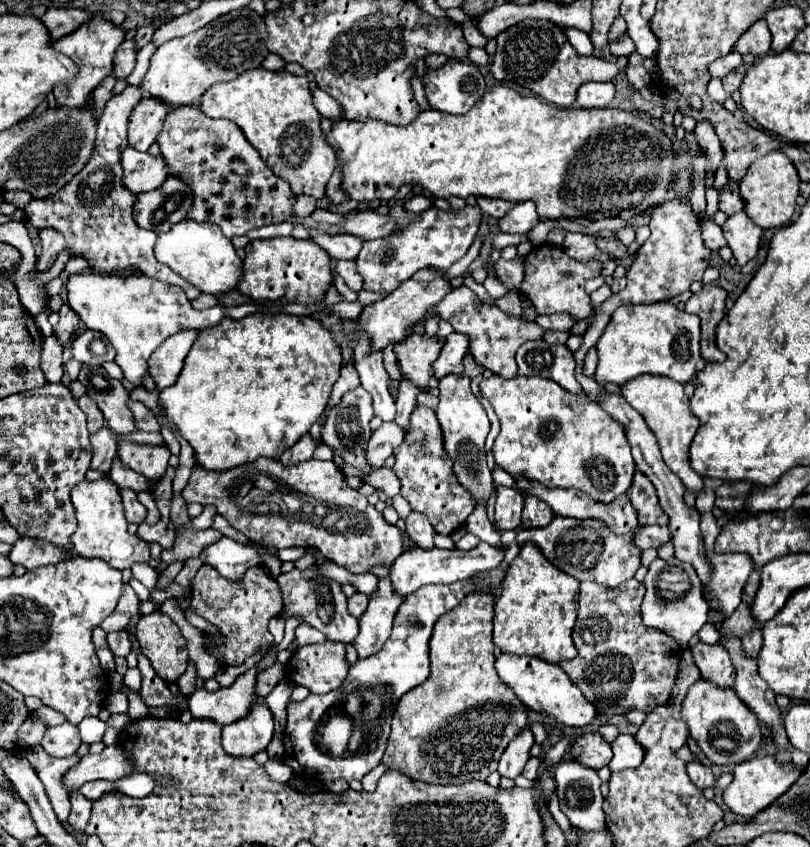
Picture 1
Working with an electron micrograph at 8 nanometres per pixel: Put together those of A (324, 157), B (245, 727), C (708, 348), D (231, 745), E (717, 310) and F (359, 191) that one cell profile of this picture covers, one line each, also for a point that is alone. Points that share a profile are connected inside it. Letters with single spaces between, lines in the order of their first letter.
A
B D
C E
F

